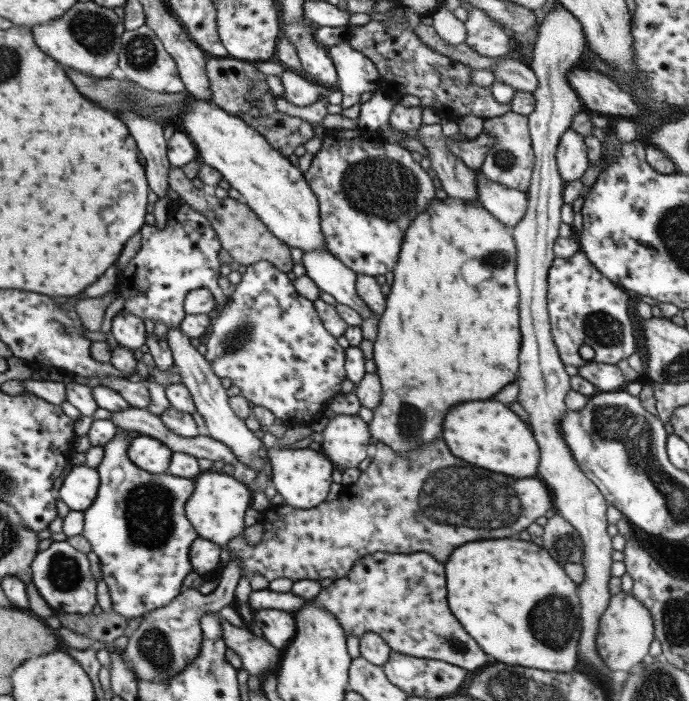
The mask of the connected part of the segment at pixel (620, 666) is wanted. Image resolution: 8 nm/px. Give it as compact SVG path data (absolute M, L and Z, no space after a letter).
M621 591L611 596L609 605L602 613L598 632L598 654L604 660L606 668L610 670L632 670L636 664L641 664L649 656L651 642L655 639L654 622L650 611L644 604L638 601L632 594Z

